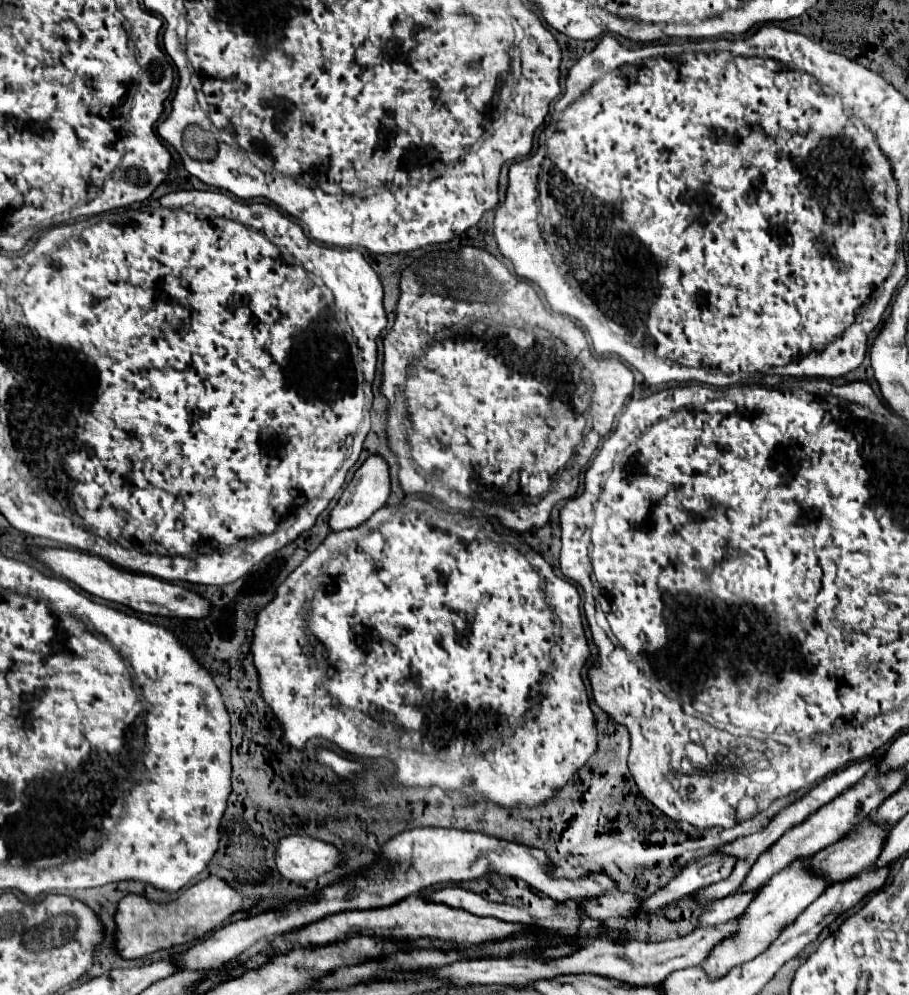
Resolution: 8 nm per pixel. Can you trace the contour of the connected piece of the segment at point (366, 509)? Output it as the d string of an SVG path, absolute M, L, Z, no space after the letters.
M371 455L363 461L363 465L355 471L353 481L347 485L343 491L337 507L331 511L331 531L341 531L341 529L351 529L367 521L379 507L383 507L389 499L391 493L391 477L389 477L389 463L381 455Z

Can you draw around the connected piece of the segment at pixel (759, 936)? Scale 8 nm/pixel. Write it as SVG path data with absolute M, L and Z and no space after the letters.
M805 859L795 861L785 871L773 875L771 881L759 889L759 893L751 901L751 907L747 907L747 913L739 917L739 927L735 935L731 935L731 939L723 939L723 943L711 949L707 961L703 963L703 971L707 971L707 977L721 979L721 975L727 975L731 967L737 967L739 963L747 963L761 955L771 945L771 941L781 935L783 927L789 927L789 923L793 923L799 913L803 913L805 907L809 907L809 903L813 903L825 891L825 887L825 881L807 873Z

